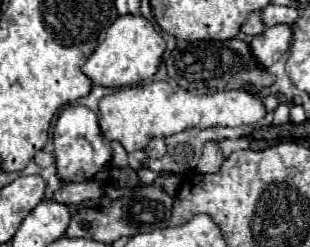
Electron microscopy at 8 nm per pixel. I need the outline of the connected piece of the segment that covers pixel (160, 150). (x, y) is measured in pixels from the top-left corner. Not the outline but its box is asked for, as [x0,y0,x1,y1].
[146,138,166,158]

